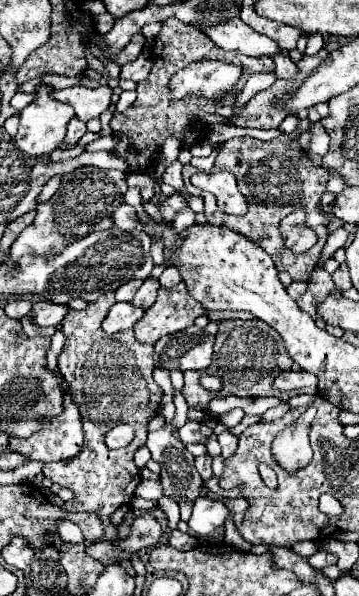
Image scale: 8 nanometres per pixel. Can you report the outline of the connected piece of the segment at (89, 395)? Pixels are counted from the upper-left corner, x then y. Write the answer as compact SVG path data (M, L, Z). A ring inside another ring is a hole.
M106 293L82 311L70 309L60 323L66 341L62 353L58 355L58 369L72 391L74 403L80 409L84 423L84 447L76 457L68 461L44 463L42 469L42 473L52 479L52 483L58 483L74 493L74 499L64 503L62 509L68 513L98 513L100 521L112 529L112 535L116 533L116 527L112 525L110 515L120 505L130 503L136 485L142 481L140 469L134 465L134 453L146 443L146 425L154 415L158 415L162 395L160 387L152 379L154 347L138 343L132 331L122 331L116 335L102 331L102 317L108 315L108 309L114 303L114 293ZM120 423L132 425L136 429L136 437L132 445L116 450L108 449L104 435Z

